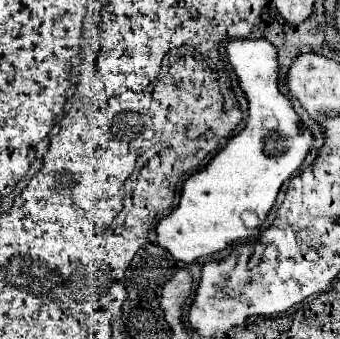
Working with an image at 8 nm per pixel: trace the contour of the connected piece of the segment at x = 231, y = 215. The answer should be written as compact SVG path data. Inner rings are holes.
M247 38L231 40L227 44L227 56L249 100L249 120L247 120L247 126L237 136L233 136L227 142L227 146L221 152L217 152L203 170L195 172L193 176L185 180L179 206L171 214L163 216L157 224L159 246L163 246L175 260L181 260L181 262L193 262L195 258L221 252L237 240L258 235L262 220L265 220L271 206L275 204L281 184L295 170L301 168L305 156L313 150L313 144L315 144L311 130L303 126L299 114L293 110L293 104L279 90L277 48L269 40L247 40Z

